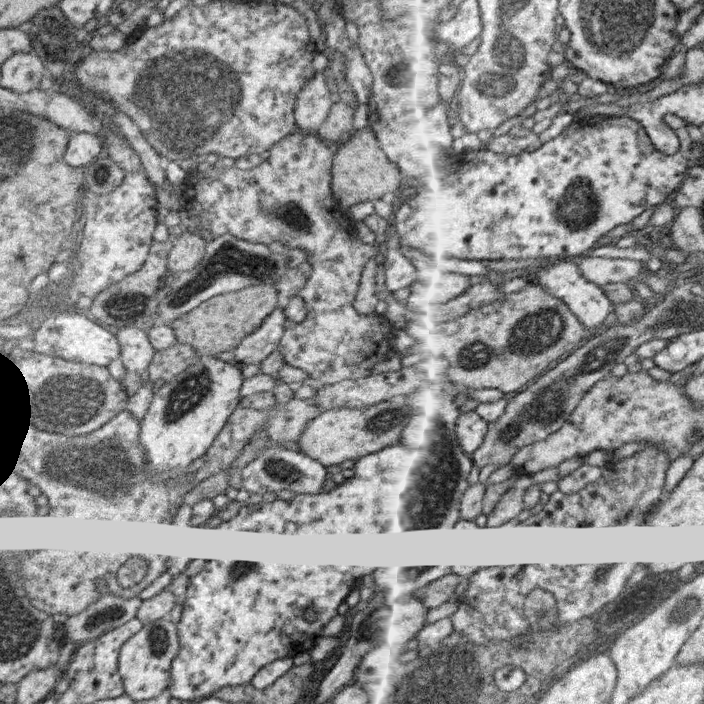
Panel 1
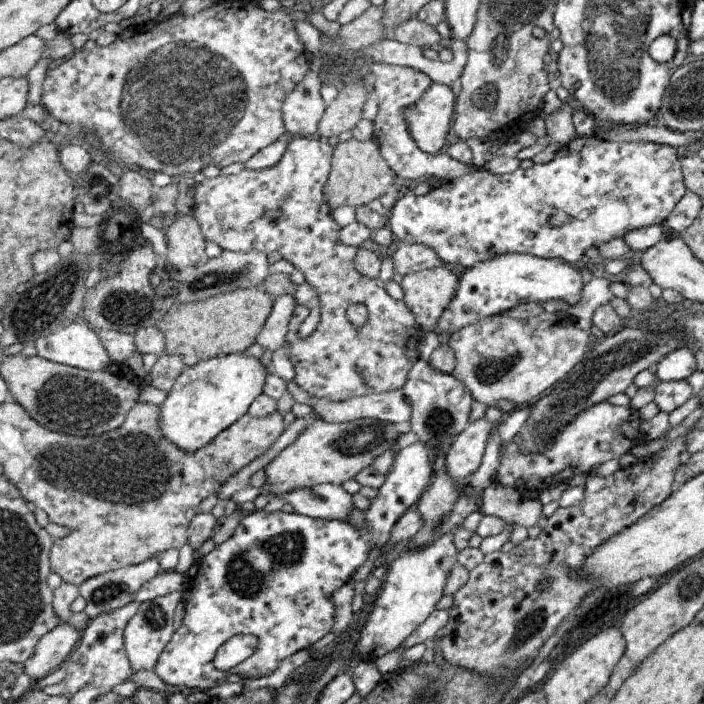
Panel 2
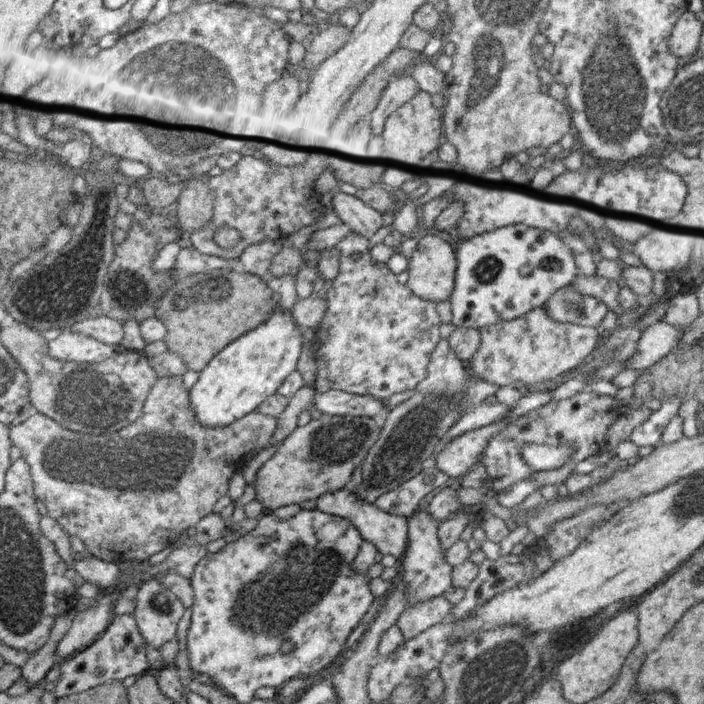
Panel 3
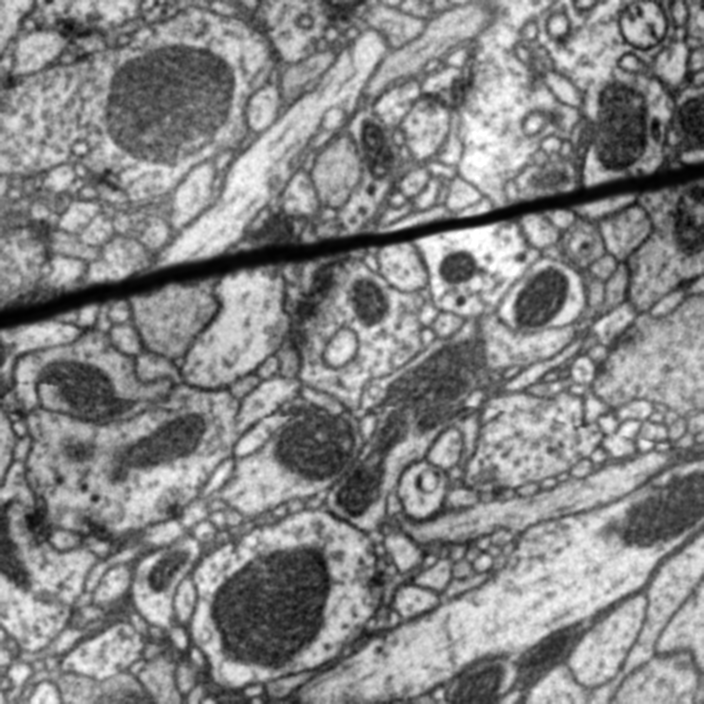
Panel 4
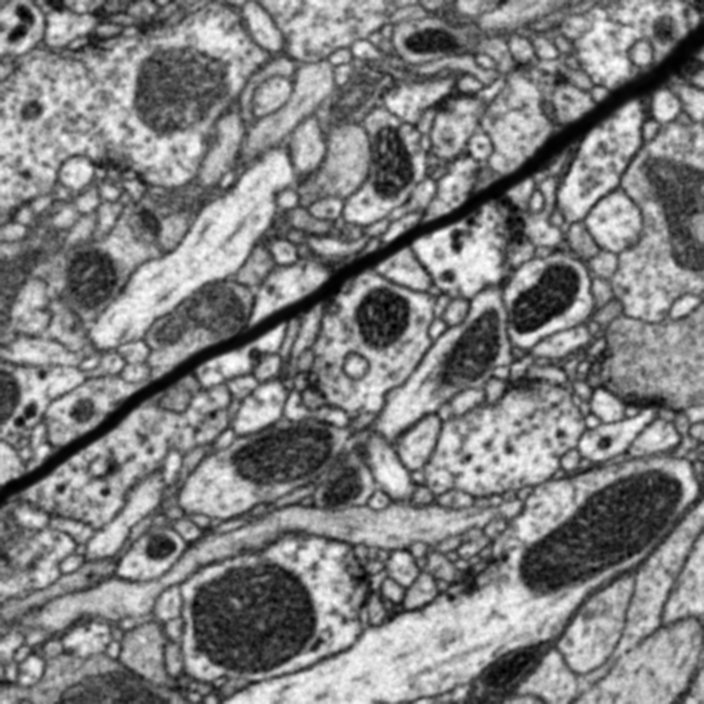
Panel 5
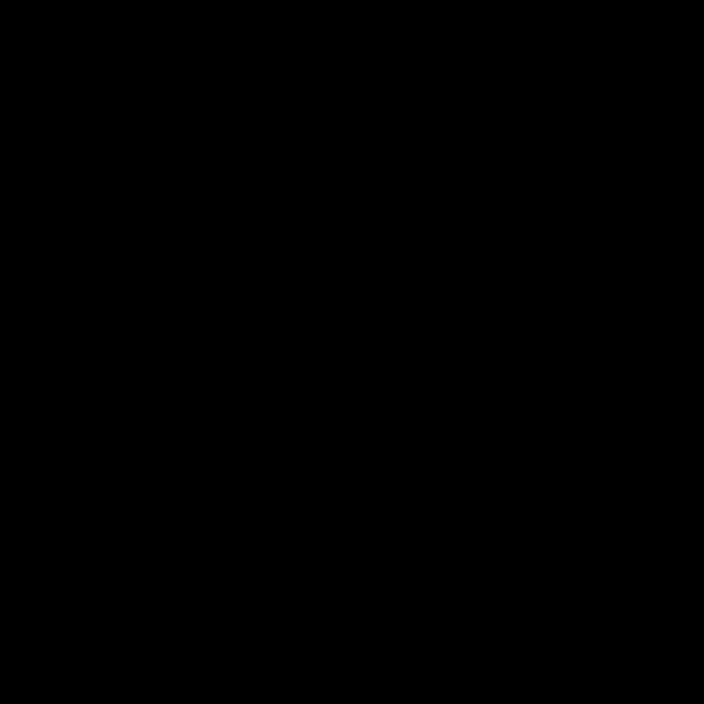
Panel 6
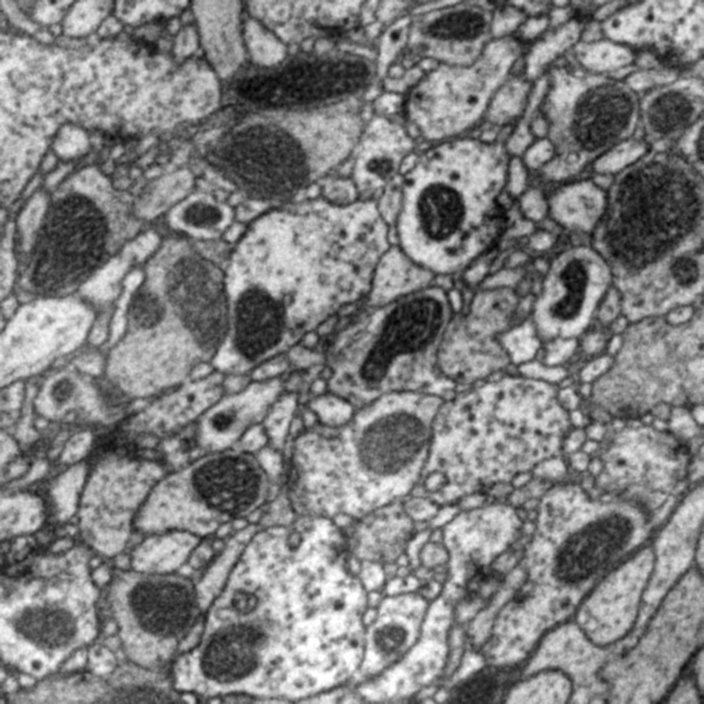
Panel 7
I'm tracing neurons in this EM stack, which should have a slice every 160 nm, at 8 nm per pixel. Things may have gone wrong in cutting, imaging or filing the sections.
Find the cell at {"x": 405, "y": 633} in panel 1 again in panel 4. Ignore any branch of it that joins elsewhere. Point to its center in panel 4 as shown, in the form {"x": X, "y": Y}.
{"x": 421, "y": 488}

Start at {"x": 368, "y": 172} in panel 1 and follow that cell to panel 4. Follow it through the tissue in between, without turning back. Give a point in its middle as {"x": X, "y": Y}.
{"x": 338, "y": 172}

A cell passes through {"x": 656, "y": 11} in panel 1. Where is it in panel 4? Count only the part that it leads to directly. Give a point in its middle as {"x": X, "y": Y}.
{"x": 628, "y": 113}

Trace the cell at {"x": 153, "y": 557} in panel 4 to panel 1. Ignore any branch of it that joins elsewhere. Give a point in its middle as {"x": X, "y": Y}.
{"x": 147, "y": 660}

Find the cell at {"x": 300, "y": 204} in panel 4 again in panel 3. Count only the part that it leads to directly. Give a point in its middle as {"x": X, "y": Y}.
{"x": 364, "y": 220}

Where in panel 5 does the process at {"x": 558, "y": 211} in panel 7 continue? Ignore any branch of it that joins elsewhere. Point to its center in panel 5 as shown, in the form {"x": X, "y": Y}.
{"x": 614, "y": 223}

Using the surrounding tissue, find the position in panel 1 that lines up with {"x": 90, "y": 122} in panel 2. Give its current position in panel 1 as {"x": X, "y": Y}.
{"x": 90, "y": 114}

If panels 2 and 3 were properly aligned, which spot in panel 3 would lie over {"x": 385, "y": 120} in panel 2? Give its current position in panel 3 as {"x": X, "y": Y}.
{"x": 376, "y": 130}

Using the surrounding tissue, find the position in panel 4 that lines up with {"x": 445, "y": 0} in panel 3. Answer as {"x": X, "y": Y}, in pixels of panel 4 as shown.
{"x": 443, "y": 0}

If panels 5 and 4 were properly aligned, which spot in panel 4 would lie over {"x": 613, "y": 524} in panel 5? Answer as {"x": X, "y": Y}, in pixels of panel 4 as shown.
{"x": 628, "y": 526}

